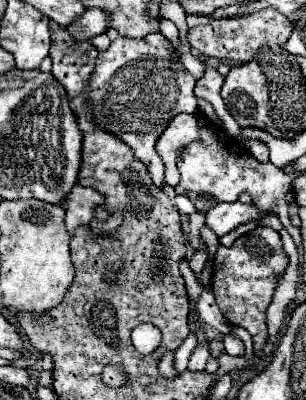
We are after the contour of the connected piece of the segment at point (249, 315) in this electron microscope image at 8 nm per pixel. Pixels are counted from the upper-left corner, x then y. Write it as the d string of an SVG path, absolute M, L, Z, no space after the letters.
M256 227L254 231L242 235L232 247L218 247L212 269L210 291L216 297L218 307L232 325L242 325L248 329L254 341L254 353L260 355L266 343L266 309L272 301L276 283L288 265L288 257L282 249L280 233L270 227Z

